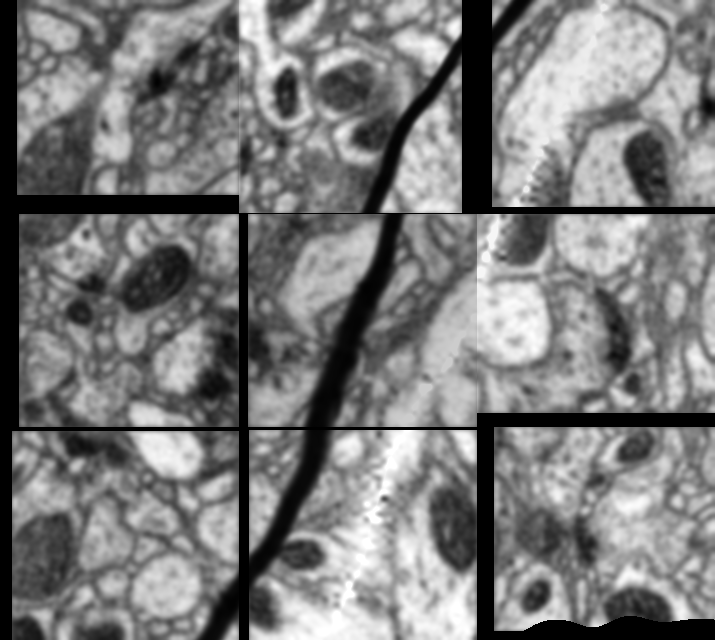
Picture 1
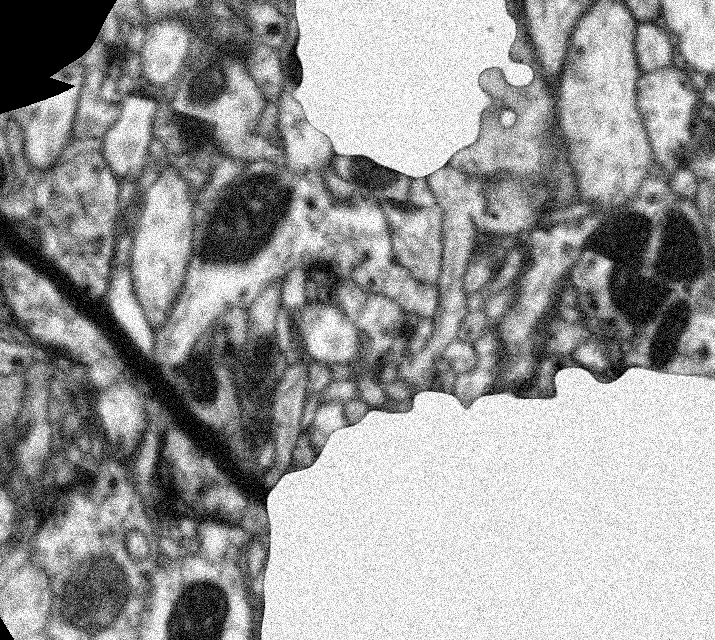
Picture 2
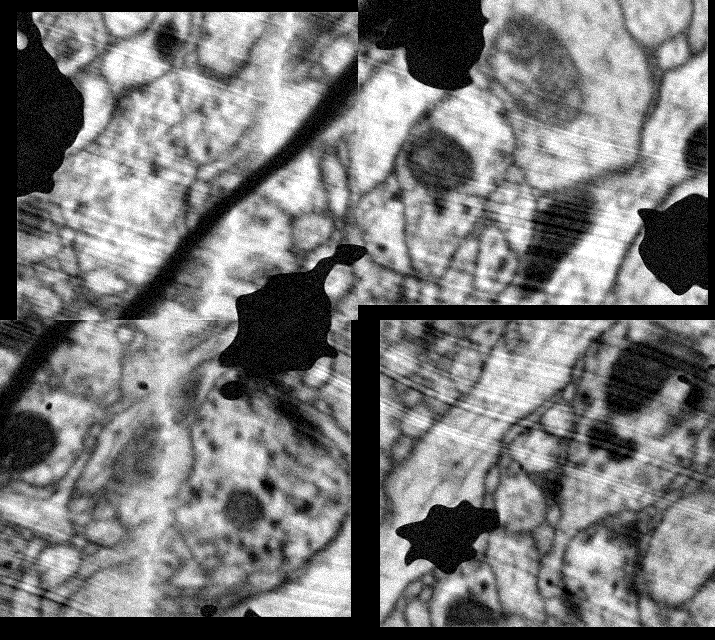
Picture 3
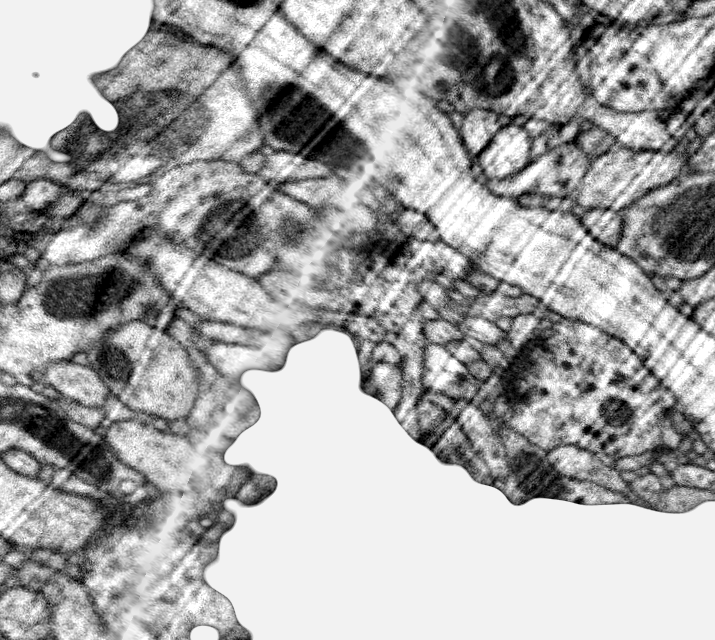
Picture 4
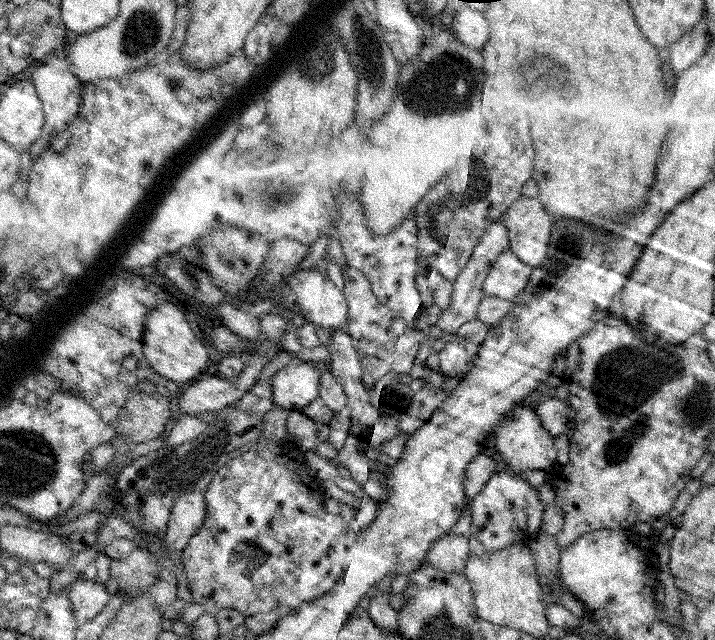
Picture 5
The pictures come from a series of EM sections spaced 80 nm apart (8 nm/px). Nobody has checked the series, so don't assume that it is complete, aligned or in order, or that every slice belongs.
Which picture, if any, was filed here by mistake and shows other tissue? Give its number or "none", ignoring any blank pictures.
1

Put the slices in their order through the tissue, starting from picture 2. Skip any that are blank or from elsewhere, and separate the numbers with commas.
2, 5, 3, 4

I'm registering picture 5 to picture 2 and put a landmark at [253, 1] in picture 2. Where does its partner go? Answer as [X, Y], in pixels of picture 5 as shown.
[397, 0]

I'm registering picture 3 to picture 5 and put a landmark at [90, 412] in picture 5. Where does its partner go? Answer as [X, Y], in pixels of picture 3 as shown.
[93, 391]

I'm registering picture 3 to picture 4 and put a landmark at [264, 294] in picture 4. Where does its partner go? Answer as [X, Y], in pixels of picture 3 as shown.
[374, 188]

